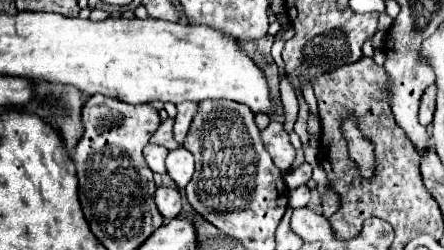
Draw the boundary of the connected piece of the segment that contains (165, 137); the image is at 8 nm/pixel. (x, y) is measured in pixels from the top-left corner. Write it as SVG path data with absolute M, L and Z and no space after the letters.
M167 119L159 125L159 129L153 133L151 137L151 143L157 143L157 145L163 145L167 149L177 149L177 141L173 139L173 119Z

